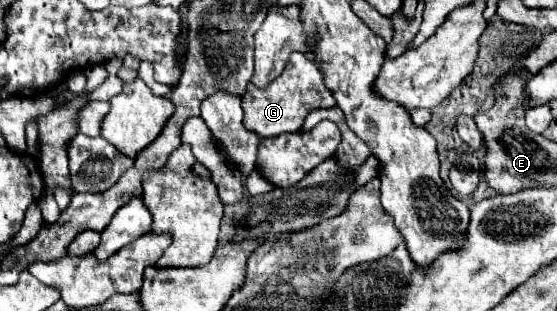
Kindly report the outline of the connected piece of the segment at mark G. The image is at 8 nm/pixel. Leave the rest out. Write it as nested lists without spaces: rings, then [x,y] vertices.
[[[293,53],[285,65],[285,71],[269,83],[265,89],[247,85],[247,93],[243,95],[243,111],[245,111],[245,127],[255,131],[259,137],[275,137],[281,133],[295,133],[301,129],[309,111],[319,107],[333,107],[335,99],[331,91],[321,83],[321,71],[309,63],[303,53]]]

